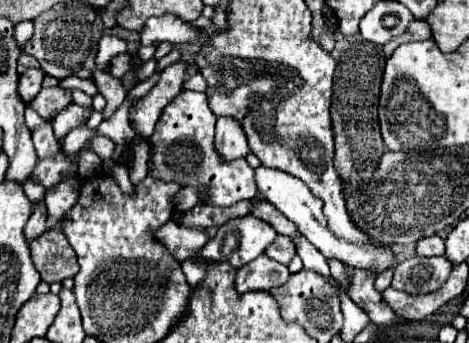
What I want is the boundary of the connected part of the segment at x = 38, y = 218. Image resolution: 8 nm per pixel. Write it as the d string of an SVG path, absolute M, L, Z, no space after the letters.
M36 203L32 207L34 207L34 213L32 213L30 221L24 227L24 237L26 237L28 243L44 233L44 229L46 229L46 217L48 217L44 203Z

